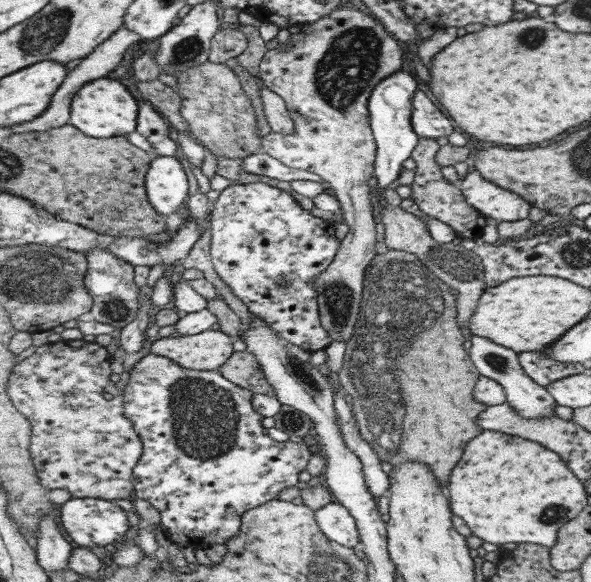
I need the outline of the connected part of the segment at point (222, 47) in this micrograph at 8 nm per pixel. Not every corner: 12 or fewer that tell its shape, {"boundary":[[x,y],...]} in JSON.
{"boundary":[[224,28],[212,39],[209,61],[224,64],[249,46],[240,28]]}

